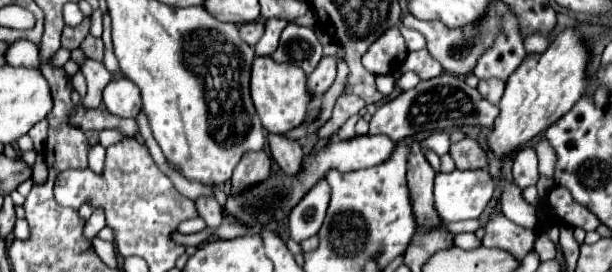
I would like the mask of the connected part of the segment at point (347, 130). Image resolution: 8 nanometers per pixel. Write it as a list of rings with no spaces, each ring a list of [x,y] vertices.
[[[352,115],[342,127],[340,127],[340,131],[338,131],[338,135],[334,137],[334,141],[338,141],[338,139],[348,139],[348,137],[354,137],[354,125],[356,125],[356,121],[360,119],[360,115]]]

